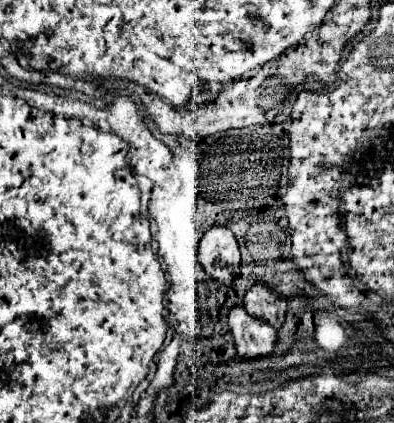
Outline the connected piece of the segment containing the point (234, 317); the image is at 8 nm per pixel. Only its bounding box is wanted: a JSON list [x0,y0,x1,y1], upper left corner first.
[229,304,277,358]

